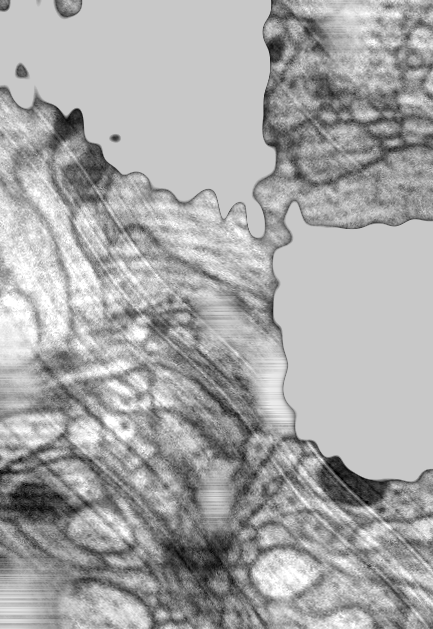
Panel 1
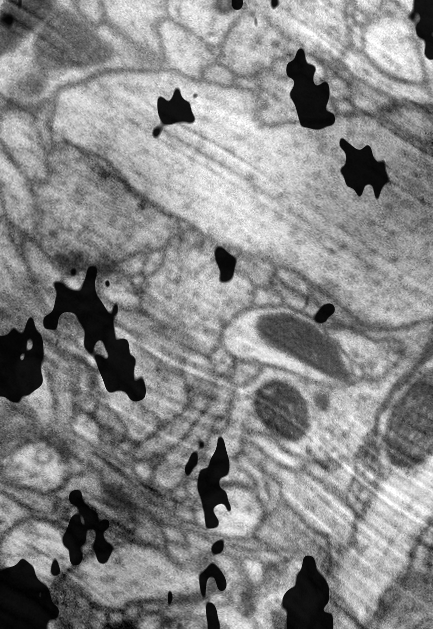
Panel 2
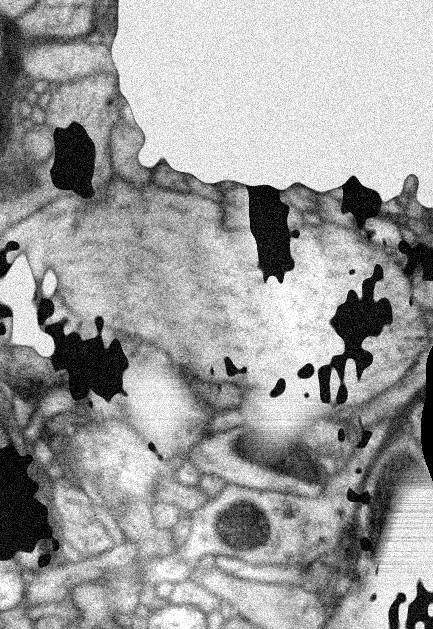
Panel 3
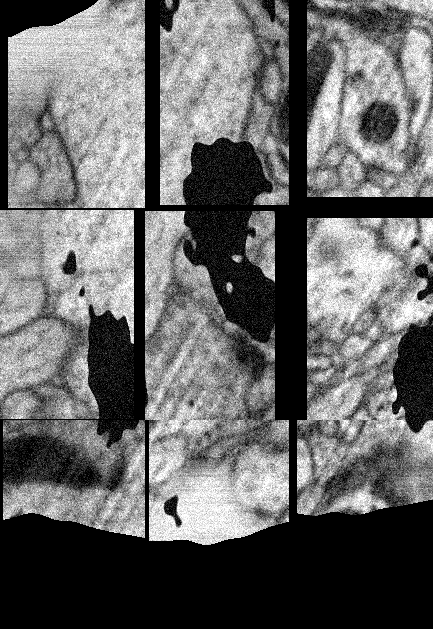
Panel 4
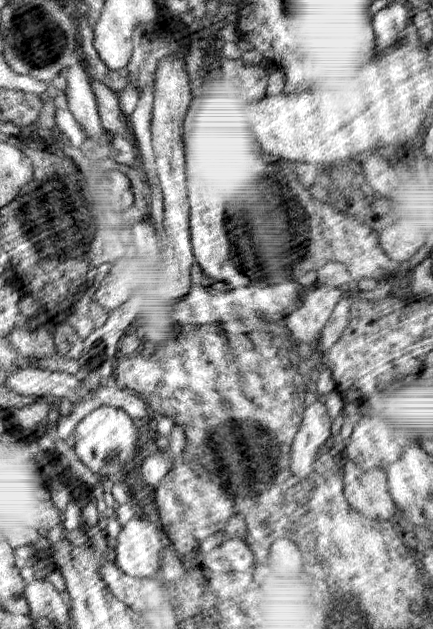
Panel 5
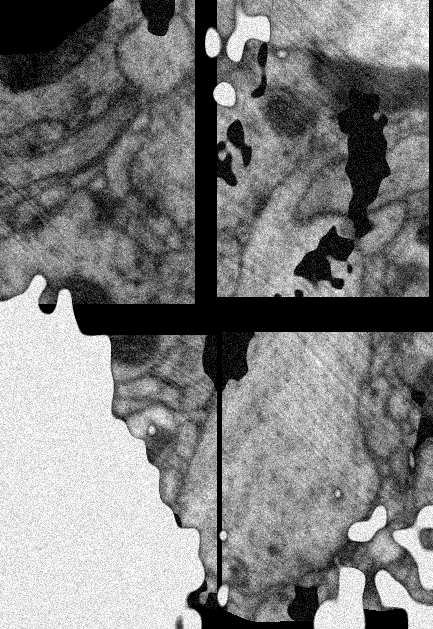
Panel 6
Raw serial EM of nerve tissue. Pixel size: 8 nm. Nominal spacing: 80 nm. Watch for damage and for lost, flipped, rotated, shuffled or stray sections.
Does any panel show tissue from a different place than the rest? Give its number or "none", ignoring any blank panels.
5

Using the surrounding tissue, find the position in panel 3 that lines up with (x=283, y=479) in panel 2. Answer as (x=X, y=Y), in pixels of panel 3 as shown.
(x=238, y=593)

